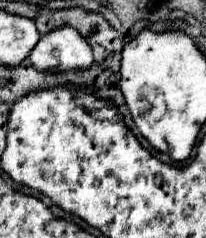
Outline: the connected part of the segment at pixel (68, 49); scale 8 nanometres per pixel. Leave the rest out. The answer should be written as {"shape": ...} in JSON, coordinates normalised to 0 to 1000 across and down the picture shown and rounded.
{"shape":[[[301,109],[194,151],[184,185],[146,218],[146,261],[184,294],[282,303],[350,286],[427,286],[456,269],[456,244],[417,160],[350,109]]]}

